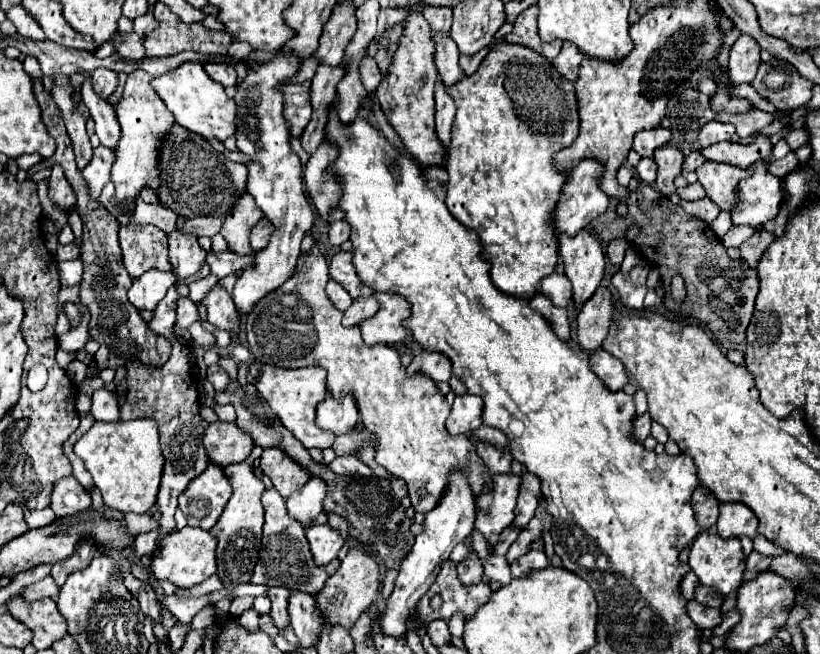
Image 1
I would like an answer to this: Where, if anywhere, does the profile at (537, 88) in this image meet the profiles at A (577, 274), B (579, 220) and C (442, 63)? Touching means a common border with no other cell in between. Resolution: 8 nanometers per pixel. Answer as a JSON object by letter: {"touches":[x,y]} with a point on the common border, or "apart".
{"A":{"touches":[558,245]},"B":{"touches":[558,202]},"C":{"touches":[457,81]}}

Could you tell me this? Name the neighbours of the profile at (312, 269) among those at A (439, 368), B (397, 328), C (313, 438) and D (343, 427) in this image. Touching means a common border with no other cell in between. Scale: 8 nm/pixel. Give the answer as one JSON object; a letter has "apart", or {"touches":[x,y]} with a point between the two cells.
{"A":{"touches":[421,374]},"B":{"touches":[373,344]},"C":{"touches":[297,368]},"D":{"touches":[354,401]}}

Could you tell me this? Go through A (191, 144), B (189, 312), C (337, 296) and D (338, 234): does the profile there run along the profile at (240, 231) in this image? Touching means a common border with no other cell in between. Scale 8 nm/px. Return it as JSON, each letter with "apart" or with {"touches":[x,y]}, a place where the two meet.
{"A":{"touches":[235,205]},"B":"apart","C":"apart","D":"apart"}

